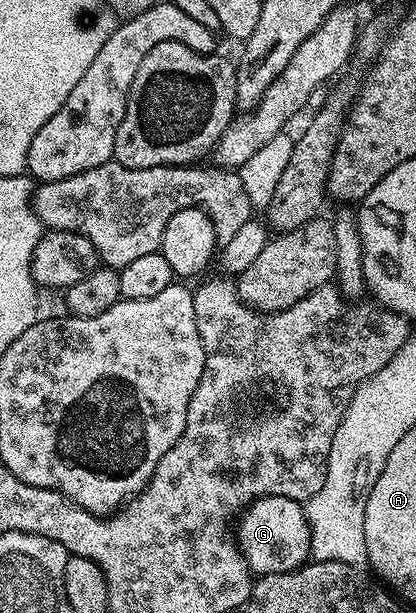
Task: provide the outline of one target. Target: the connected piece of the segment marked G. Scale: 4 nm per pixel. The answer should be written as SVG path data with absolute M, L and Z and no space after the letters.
M260 497L237 516L236 542L255 576L288 573L311 558L305 506L292 497Z

